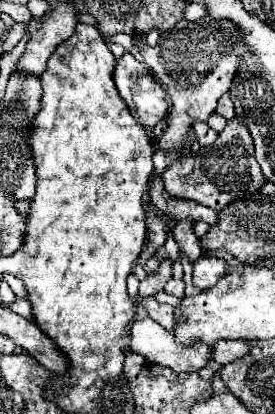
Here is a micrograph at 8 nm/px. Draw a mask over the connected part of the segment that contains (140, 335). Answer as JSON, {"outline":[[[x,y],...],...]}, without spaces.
{"outline":[[[153,319],[135,321],[131,325],[131,349],[143,355],[149,363],[169,367],[177,373],[193,373],[205,367],[211,359],[211,349],[205,343],[177,343],[175,335],[163,329]]]}

